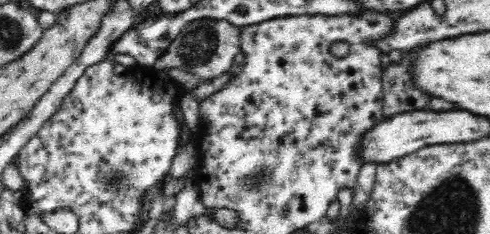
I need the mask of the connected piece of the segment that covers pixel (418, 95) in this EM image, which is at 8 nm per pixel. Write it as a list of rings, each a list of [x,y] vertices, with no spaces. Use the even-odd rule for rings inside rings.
[[[419,43],[411,49],[404,50],[399,63],[390,63],[383,71],[382,90],[383,103],[382,113],[385,117],[411,112],[427,110],[429,100],[433,95],[416,86],[412,69],[418,53],[431,43]]]

